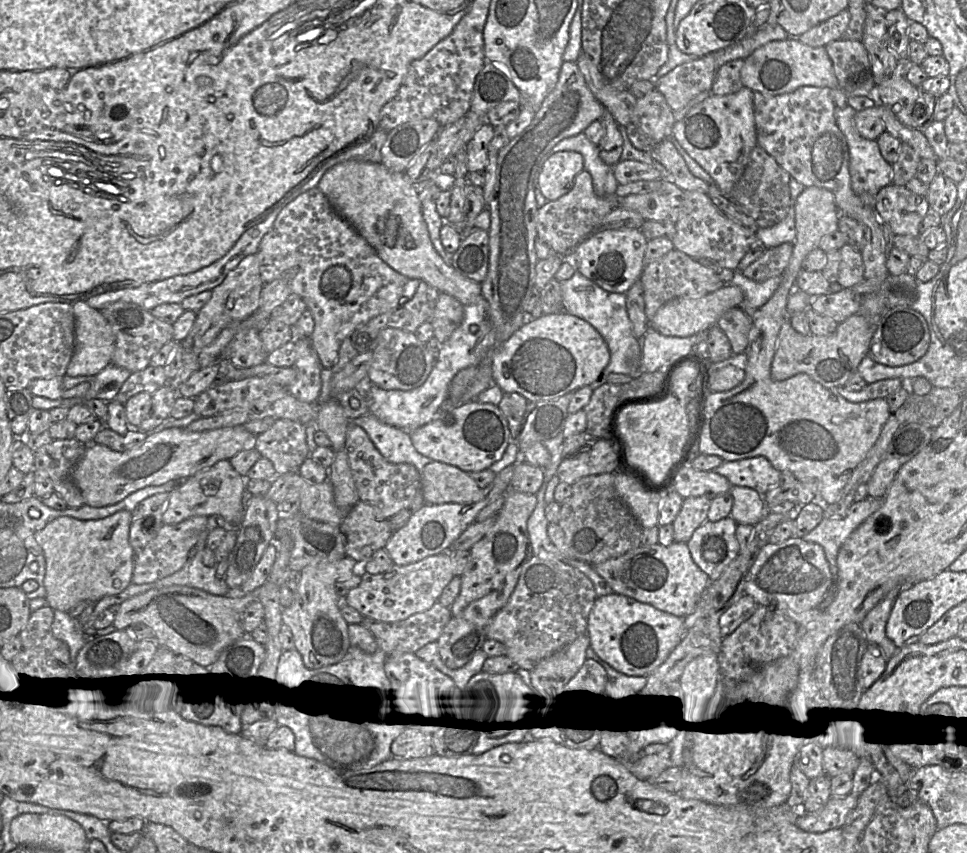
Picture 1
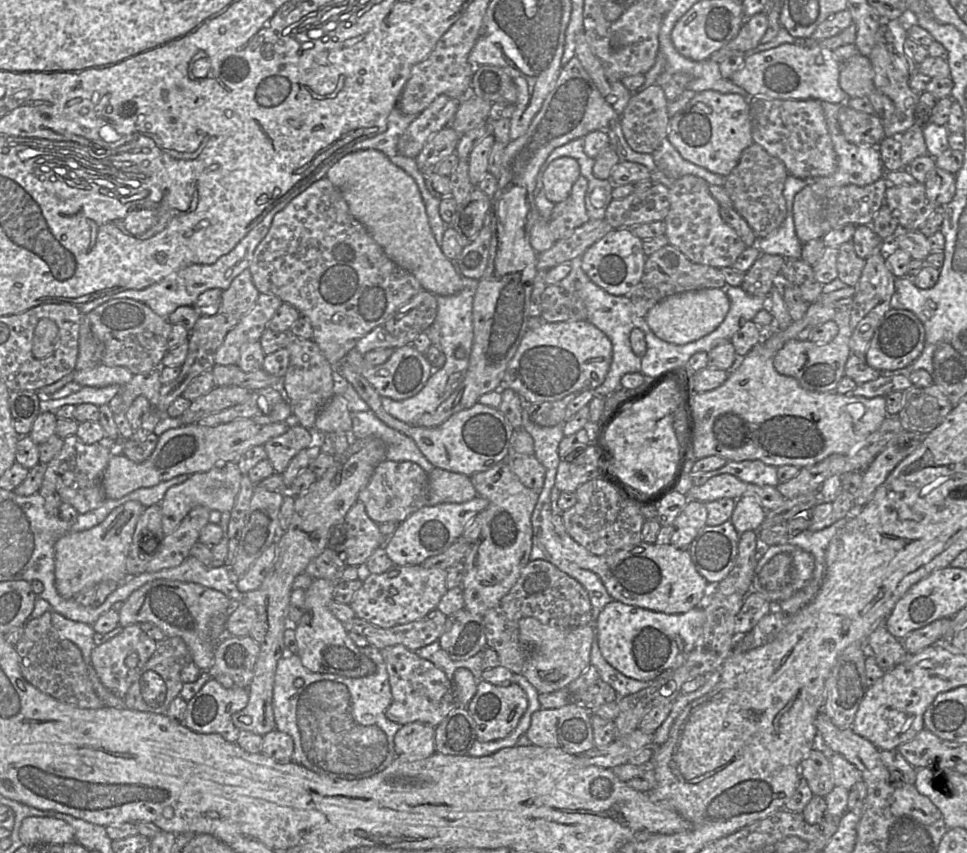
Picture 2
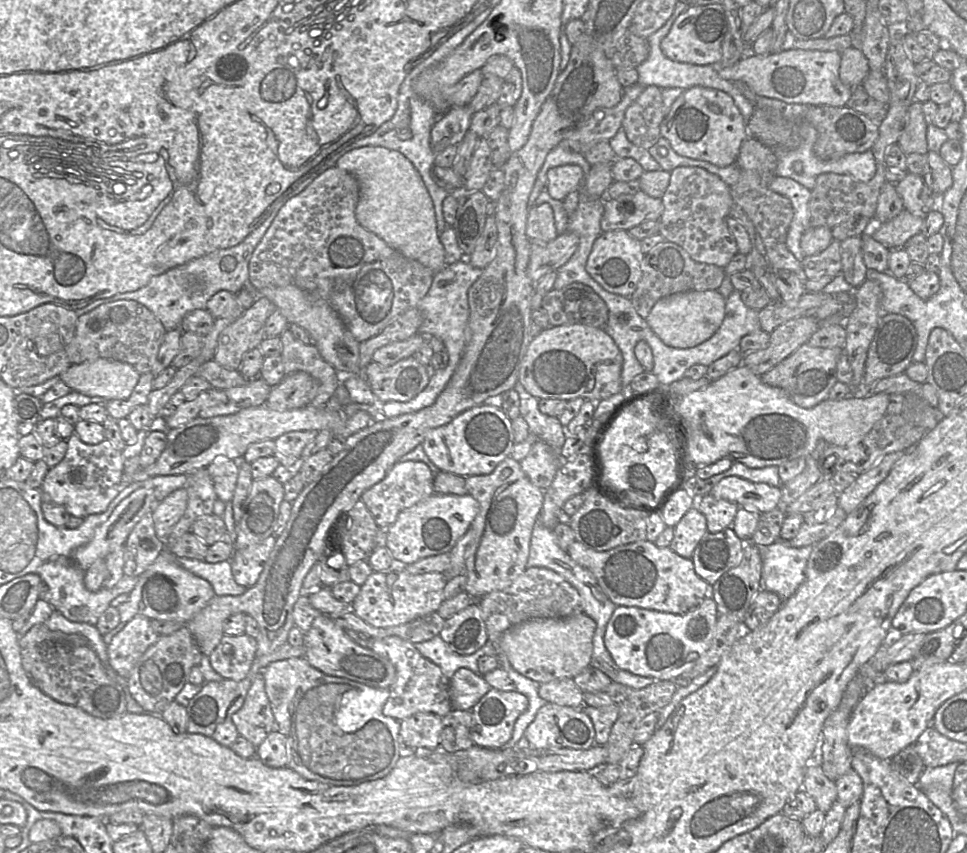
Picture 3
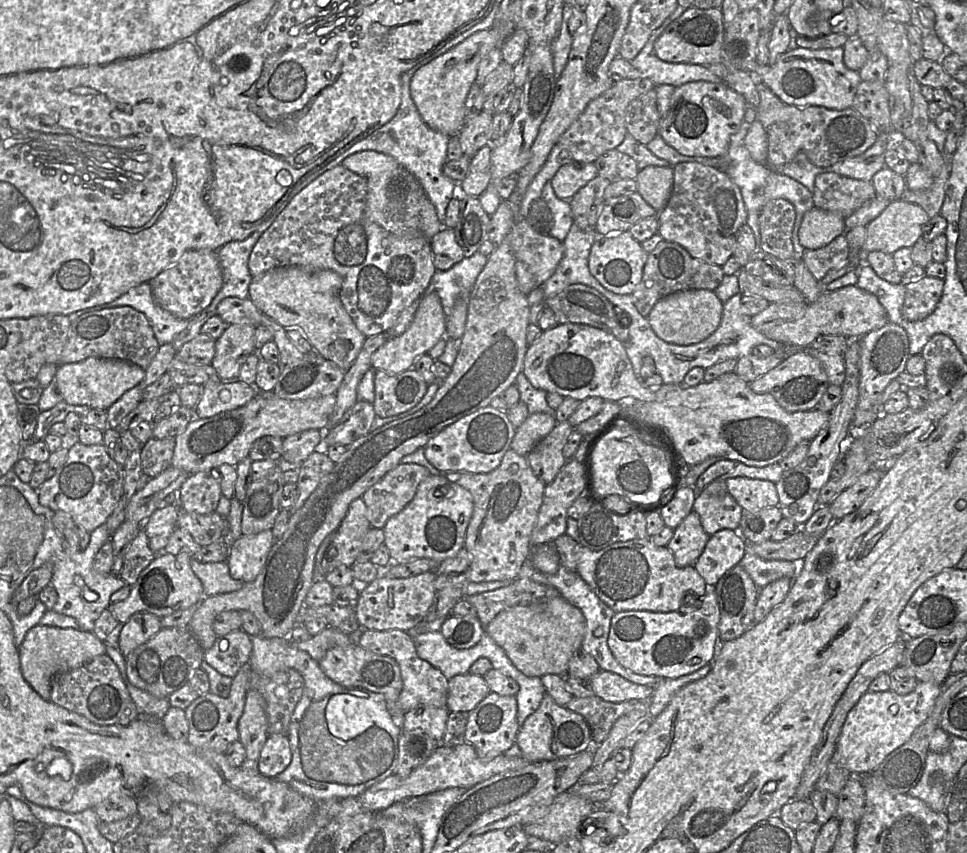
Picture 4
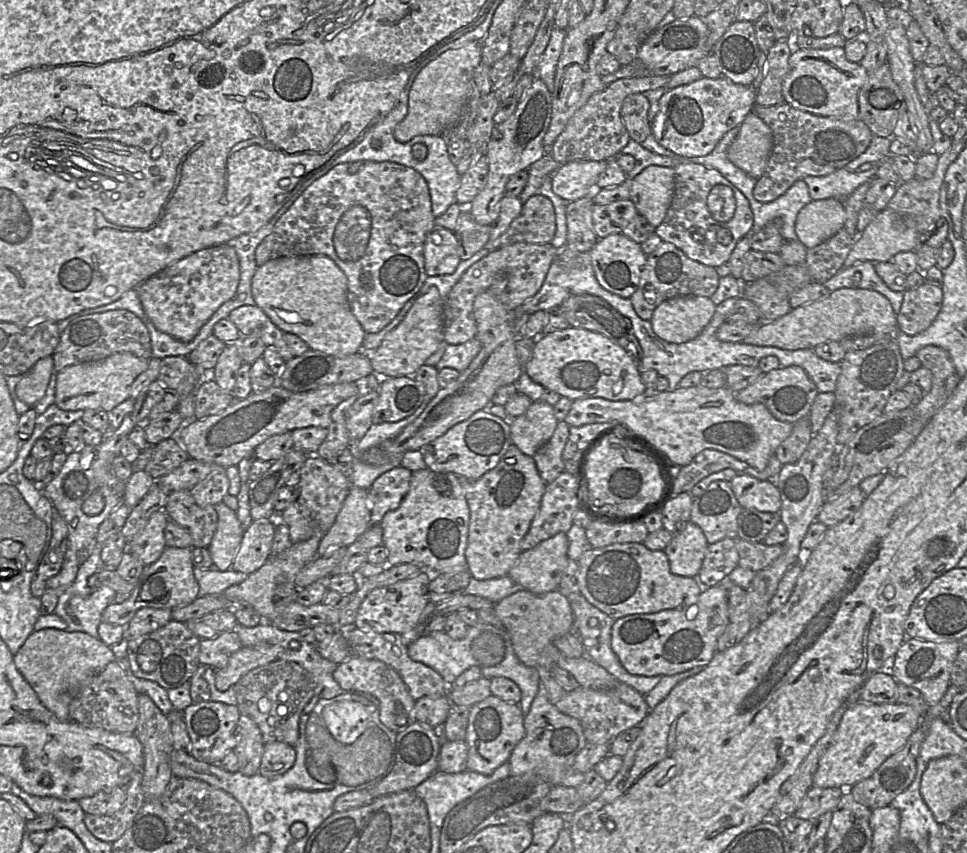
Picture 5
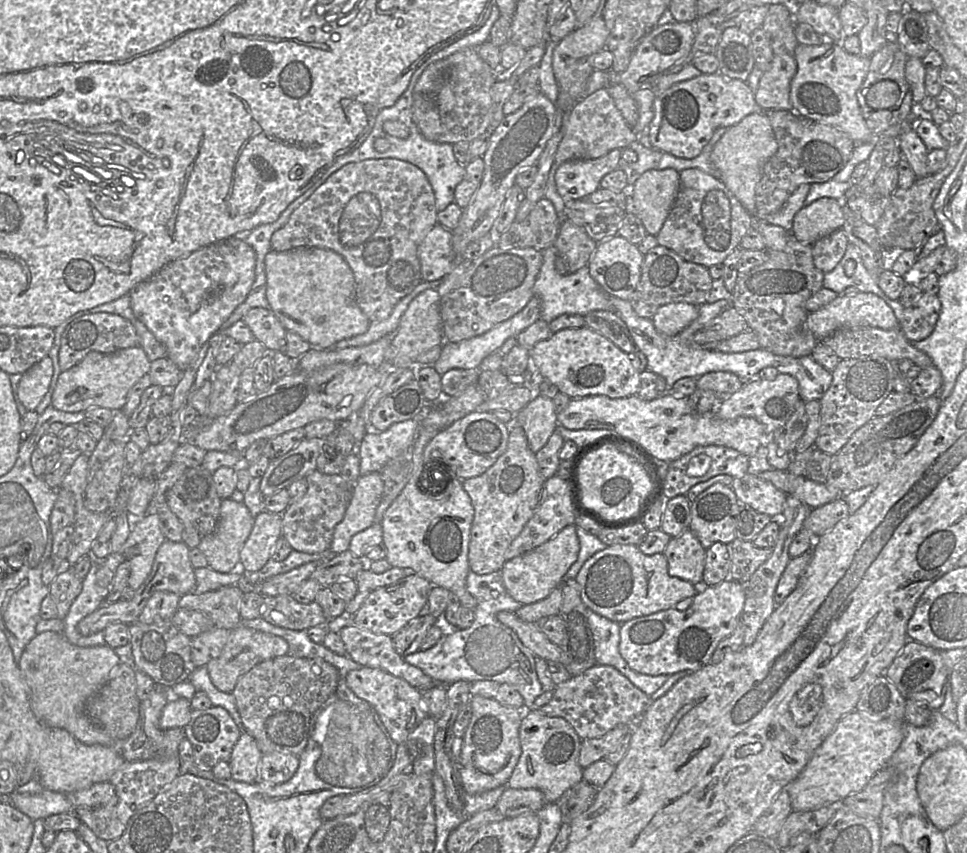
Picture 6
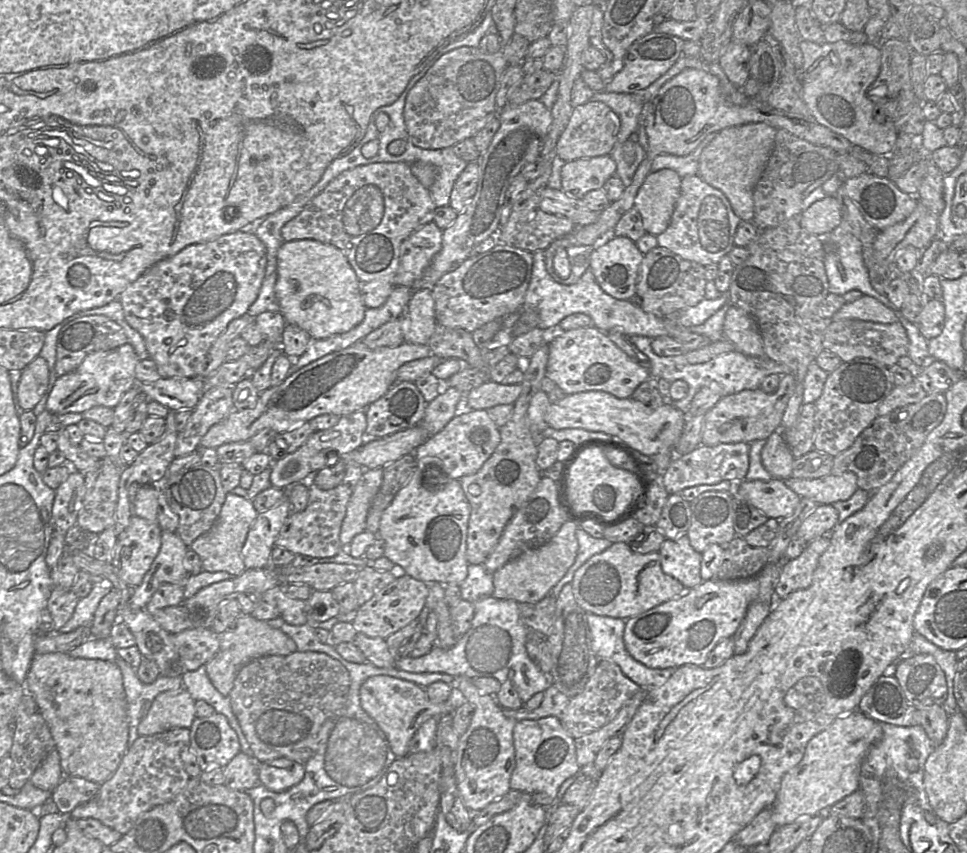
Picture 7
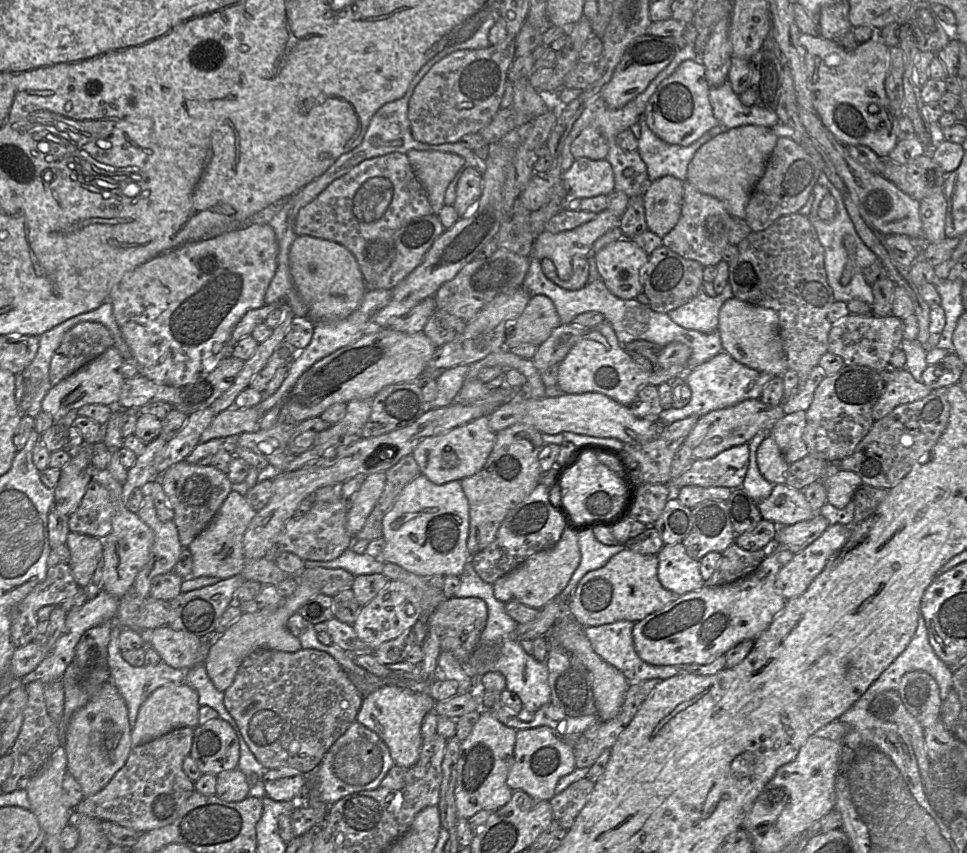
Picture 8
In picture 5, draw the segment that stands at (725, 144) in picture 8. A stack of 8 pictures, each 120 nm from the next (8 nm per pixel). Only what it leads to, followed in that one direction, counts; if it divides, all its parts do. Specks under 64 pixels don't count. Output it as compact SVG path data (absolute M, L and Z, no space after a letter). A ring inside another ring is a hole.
M752 111L740 125L740 130L727 151L728 159L757 180L765 172L773 148L770 127Z

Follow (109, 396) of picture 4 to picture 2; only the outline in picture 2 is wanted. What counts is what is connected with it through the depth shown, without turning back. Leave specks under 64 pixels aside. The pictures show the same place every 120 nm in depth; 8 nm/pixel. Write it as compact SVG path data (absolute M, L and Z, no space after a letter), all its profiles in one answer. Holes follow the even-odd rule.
M99 363L93 368L73 371L73 382L82 387L105 387L113 384L123 386L127 384L134 375L123 366L107 366Z

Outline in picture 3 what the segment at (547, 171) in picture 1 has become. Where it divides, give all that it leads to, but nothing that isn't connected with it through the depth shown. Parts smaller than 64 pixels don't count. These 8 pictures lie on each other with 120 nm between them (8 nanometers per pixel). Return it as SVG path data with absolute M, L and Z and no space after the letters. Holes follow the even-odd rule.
M567 164L551 168L547 173L549 195L563 201L572 191L579 190L585 180L582 168L575 164Z

